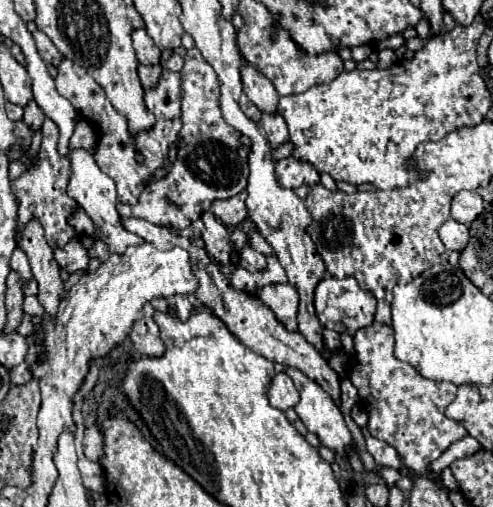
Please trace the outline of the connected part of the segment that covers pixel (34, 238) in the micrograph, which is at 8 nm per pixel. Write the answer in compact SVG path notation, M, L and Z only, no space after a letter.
M34 217L26 223L22 229L18 247L26 253L32 275L40 285L38 299L44 305L48 315L54 315L60 303L60 297L64 297L64 287L60 279L60 265L52 257L52 249L44 239L44 229L40 221Z

